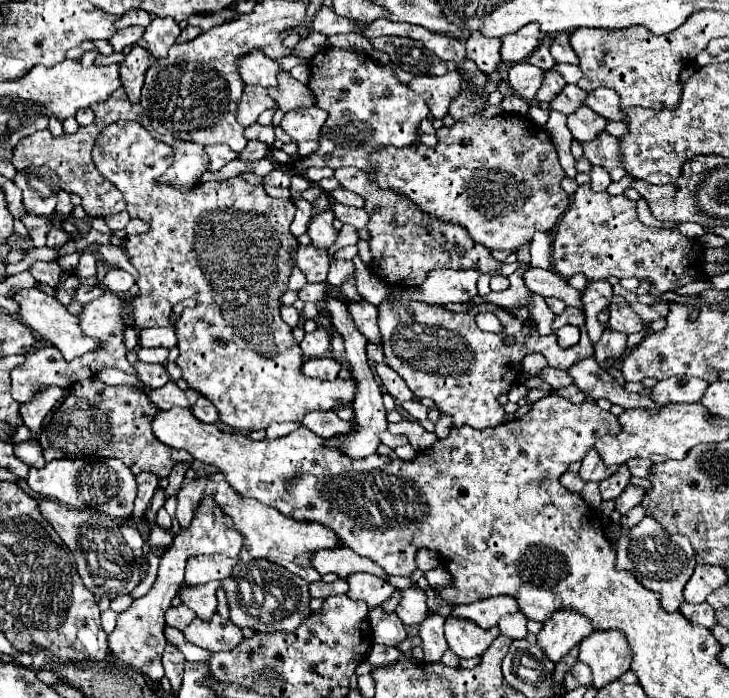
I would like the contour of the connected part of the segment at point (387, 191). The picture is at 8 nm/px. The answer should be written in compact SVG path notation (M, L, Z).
M340 168L336 170L336 180L344 180L346 190L360 190L364 198L364 210L370 216L366 230L370 232L370 252L372 260L368 270L382 278L384 282L406 288L420 286L426 278L428 270L436 268L452 268L452 270L476 270L480 274L496 274L504 264L494 260L490 250L488 254L478 250L478 244L460 224L452 224L432 214L420 210L412 200L394 192L392 188L378 186L368 174L356 168Z

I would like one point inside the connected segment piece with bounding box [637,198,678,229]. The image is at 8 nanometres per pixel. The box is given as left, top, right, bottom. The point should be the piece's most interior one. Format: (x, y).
(644, 214)

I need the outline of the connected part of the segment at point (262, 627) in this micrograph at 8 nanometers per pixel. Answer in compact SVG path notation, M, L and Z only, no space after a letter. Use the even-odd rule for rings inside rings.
M254 560L252 564L238 562L232 576L224 580L224 590L228 596L230 620L240 628L254 628L258 632L292 632L312 614L310 584L266 560Z

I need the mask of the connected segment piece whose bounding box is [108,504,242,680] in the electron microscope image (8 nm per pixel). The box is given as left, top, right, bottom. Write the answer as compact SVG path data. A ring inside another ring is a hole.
M204 504L202 512L192 520L188 530L180 530L174 536L172 546L168 546L160 558L160 566L158 566L158 578L152 584L150 592L138 600L132 602L132 606L122 612L118 616L118 624L114 628L114 632L108 636L108 648L110 652L142 670L146 676L150 676L152 680L160 680L164 676L164 668L162 668L162 652L166 646L166 638L164 638L164 614L170 608L170 600L176 596L182 580L184 580L184 568L188 558L192 556L200 556L200 554L224 554L230 558L236 558L236 554L240 552L240 534L236 534L236 530L228 528L228 524L224 524L224 516L220 516L218 508L212 508L212 504Z

